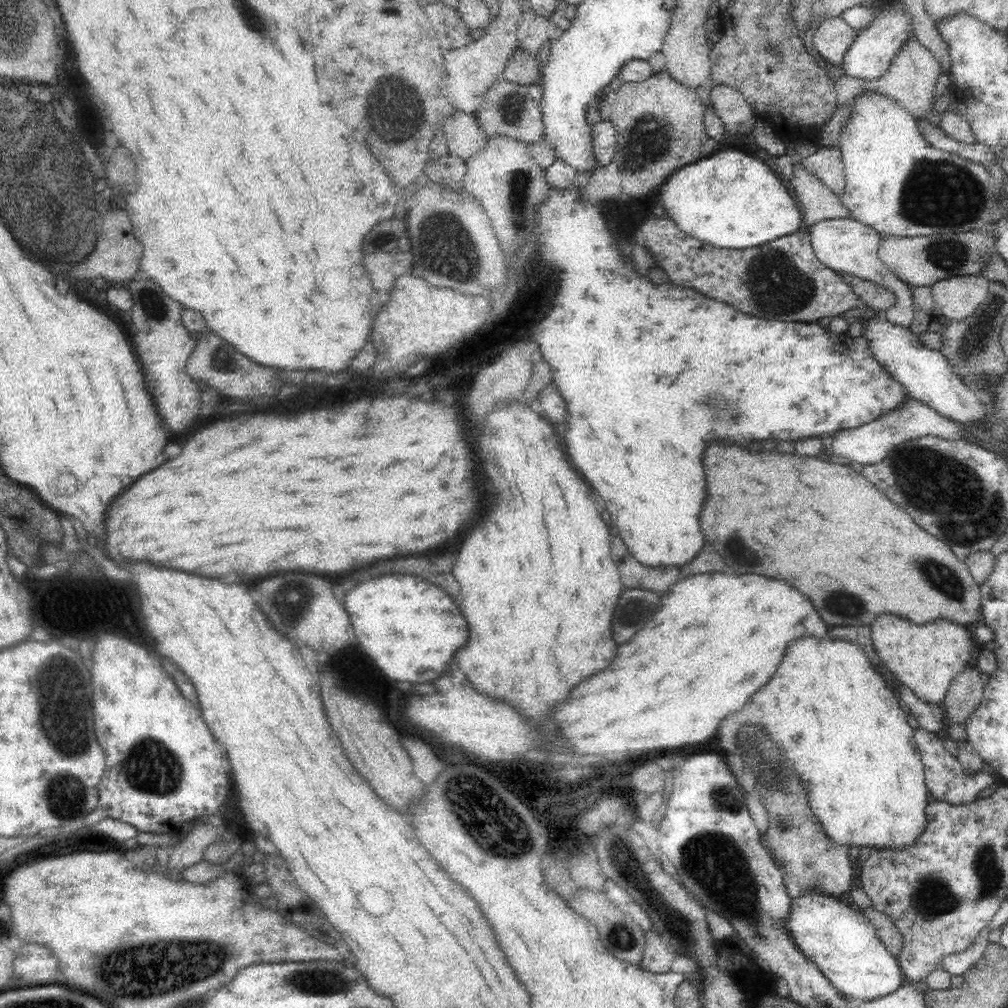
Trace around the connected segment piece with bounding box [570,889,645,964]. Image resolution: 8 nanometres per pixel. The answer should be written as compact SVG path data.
M578 889L570 902L572 911L587 920L596 927L602 946L610 954L610 957L632 964L638 964L642 960L645 949L645 936L638 925L630 917L616 909L603 893L595 893L589 889Z

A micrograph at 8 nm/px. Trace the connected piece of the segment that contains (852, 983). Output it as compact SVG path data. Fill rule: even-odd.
M816 894L793 899L789 930L802 953L820 968L844 997L850 996L862 1003L872 1002L896 992L906 981L897 959L884 946L862 912L854 912L835 898Z

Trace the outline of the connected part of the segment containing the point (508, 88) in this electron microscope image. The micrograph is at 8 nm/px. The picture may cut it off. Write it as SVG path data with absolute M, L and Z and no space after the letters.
M503 78L497 79L486 91L480 108L474 112L474 117L488 139L503 136L529 146L543 138L544 125L541 107L534 104L528 85L518 85Z

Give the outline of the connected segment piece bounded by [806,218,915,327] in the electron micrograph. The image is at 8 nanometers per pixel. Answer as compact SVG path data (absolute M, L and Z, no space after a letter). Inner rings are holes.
M841 218L824 220L813 224L806 231L810 235L814 254L823 265L830 267L833 271L844 272L862 280L869 280L874 284L884 287L895 296L894 304L883 313L883 315L898 326L910 327L915 319L912 292L904 281L893 276L878 256L878 250L884 237L880 232L874 230L854 218Z

